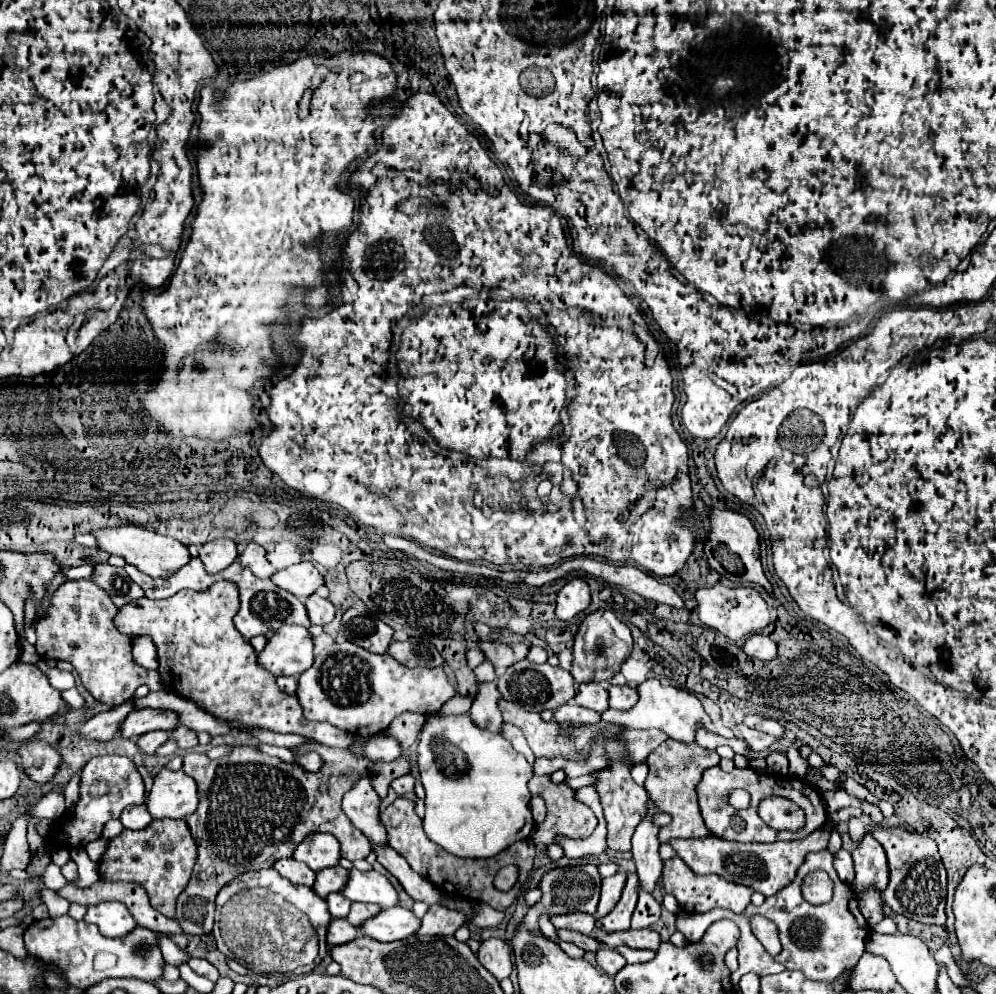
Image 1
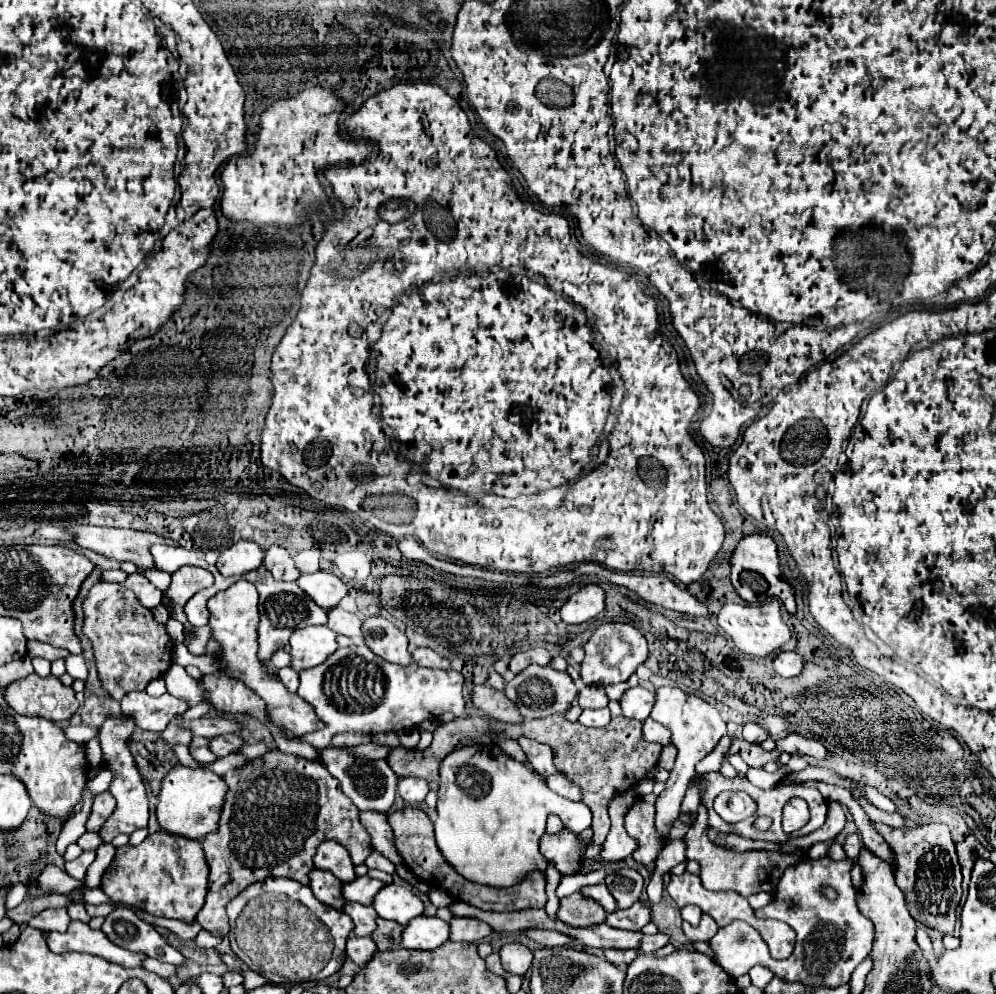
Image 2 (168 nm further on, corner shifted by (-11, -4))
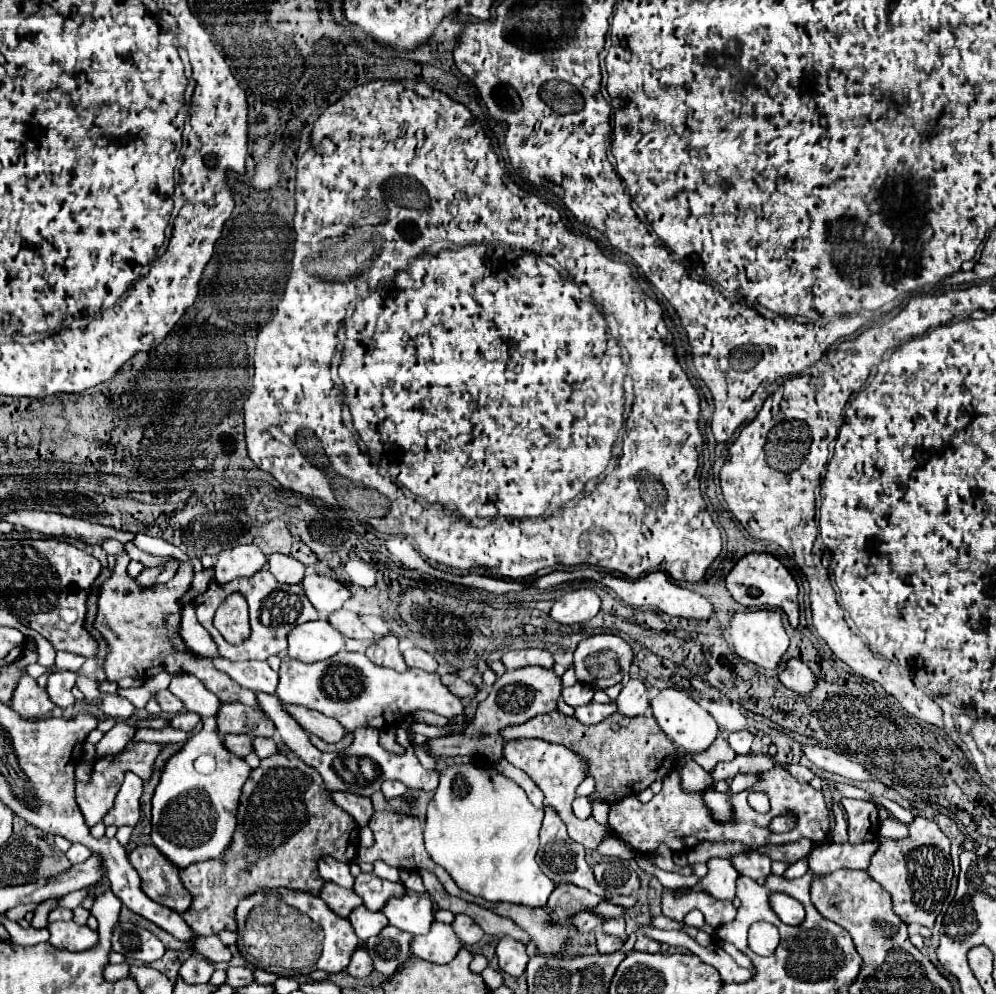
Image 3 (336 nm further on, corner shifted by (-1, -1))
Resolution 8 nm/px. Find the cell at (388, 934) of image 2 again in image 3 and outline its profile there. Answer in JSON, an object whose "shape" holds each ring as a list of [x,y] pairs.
{"shape":[[[383,928],[379,936],[367,940],[367,952],[373,958],[375,970],[381,974],[395,974],[405,960],[411,958],[411,942],[413,936],[409,932],[401,932],[399,928]]]}

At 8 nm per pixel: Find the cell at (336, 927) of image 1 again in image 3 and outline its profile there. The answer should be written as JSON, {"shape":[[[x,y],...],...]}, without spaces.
{"shape":[[[357,948],[355,954],[351,956],[351,964],[349,964],[347,972],[349,972],[351,976],[355,976],[355,978],[367,978],[367,976],[373,972],[371,956],[369,956],[365,950]]]}

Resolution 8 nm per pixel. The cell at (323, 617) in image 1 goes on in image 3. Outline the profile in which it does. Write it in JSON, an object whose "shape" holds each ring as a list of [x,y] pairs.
{"shape":[[[337,610],[335,614],[329,616],[329,624],[337,628],[345,638],[355,638],[355,640],[371,640],[373,632],[367,630],[367,626],[361,622],[361,618],[351,612],[351,610]]]}

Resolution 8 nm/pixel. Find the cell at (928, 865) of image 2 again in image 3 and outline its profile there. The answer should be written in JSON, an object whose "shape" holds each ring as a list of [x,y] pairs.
{"shape":[[[915,818],[909,826],[909,838],[889,840],[883,838],[879,850],[873,854],[867,874],[889,892],[895,914],[905,924],[921,924],[933,928],[937,914],[953,884],[953,864],[949,856],[949,838],[939,826],[927,818]]]}

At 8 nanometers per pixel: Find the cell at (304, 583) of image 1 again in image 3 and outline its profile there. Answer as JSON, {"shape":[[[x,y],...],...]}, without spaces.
{"shape":[[[319,574],[305,576],[301,584],[303,584],[303,590],[305,590],[309,602],[317,608],[319,618],[331,616],[335,610],[339,610],[343,606],[343,602],[347,598],[351,598],[349,588],[329,576],[319,576]]]}

